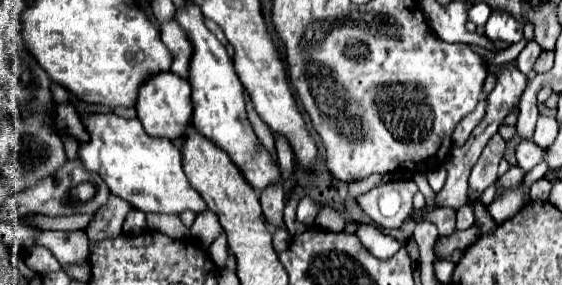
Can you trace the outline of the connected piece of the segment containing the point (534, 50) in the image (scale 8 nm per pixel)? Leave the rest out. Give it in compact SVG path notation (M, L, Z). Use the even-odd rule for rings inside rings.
M535 40L527 42L527 46L521 50L521 54L519 54L519 58L517 58L517 68L519 68L523 74L529 74L529 70L533 70L535 60L539 58L539 54L541 54L539 44L537 44Z

